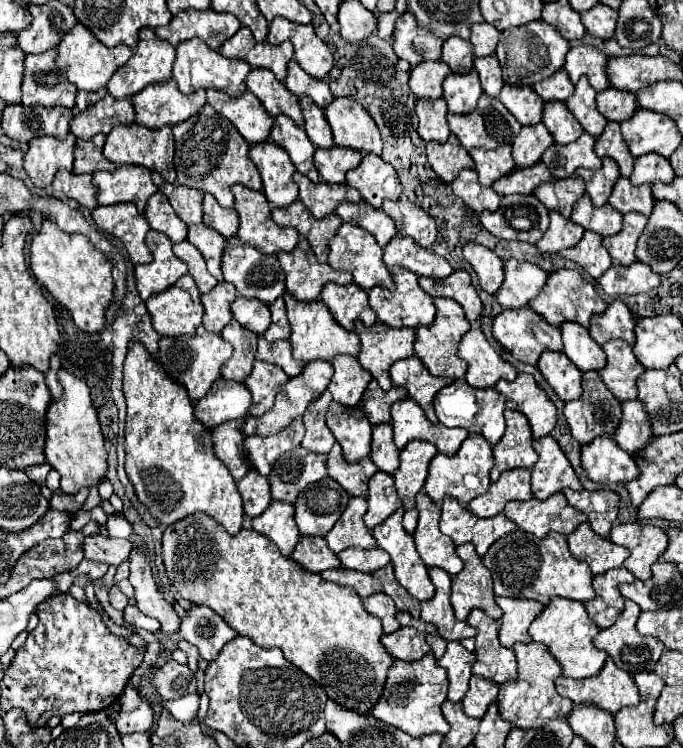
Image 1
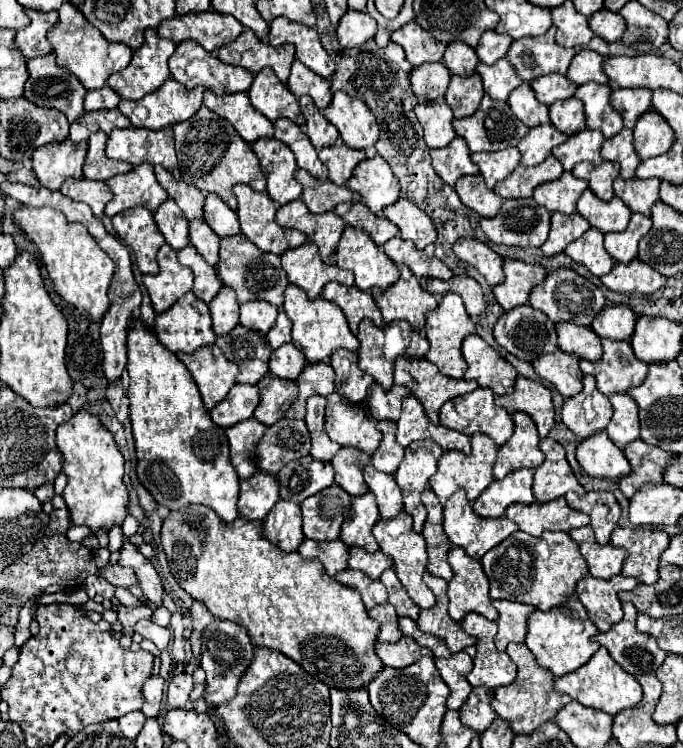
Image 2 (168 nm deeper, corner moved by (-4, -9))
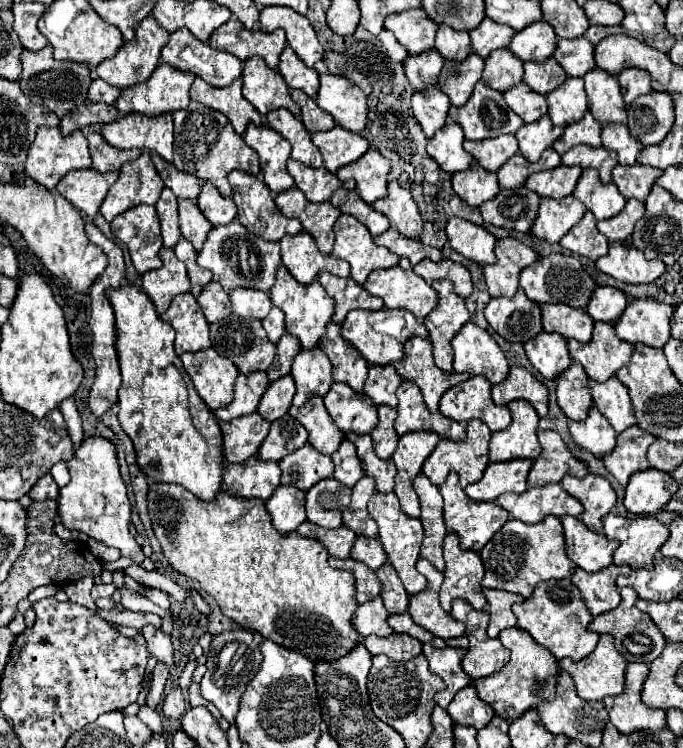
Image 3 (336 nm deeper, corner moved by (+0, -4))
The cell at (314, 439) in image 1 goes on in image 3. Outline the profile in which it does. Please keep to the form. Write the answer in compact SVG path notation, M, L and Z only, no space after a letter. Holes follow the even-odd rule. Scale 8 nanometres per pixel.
M312 397L310 401L306 401L294 417L308 429L310 445L324 455L332 455L344 439L344 433L340 433L340 429L332 425L332 419L324 409L322 397Z

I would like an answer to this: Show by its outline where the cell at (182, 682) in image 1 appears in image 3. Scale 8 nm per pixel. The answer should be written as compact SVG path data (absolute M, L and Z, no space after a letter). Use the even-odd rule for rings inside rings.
M174 689L162 701L162 715L168 721L174 721L174 719L180 719L184 713L186 713L186 701L182 697L182 691L180 689Z

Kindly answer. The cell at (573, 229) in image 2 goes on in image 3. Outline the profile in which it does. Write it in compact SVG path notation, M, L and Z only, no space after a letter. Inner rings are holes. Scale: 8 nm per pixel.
M572 195L564 197L564 201L542 197L532 233L548 243L558 243L584 217L584 213L584 205Z

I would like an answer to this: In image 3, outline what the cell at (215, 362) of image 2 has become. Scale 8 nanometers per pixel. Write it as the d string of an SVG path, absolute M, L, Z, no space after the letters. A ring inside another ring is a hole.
M210 347L196 353L184 353L182 363L194 381L196 393L212 411L232 401L234 379L238 375L238 369L232 361L220 357Z

